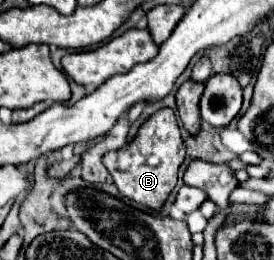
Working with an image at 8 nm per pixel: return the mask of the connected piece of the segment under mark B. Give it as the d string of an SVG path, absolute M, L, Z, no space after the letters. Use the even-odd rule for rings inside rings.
M164 107L140 125L136 137L128 145L108 151L104 155L104 165L124 197L158 211L178 181L178 167L182 165L184 155L186 149L176 113L170 107Z

